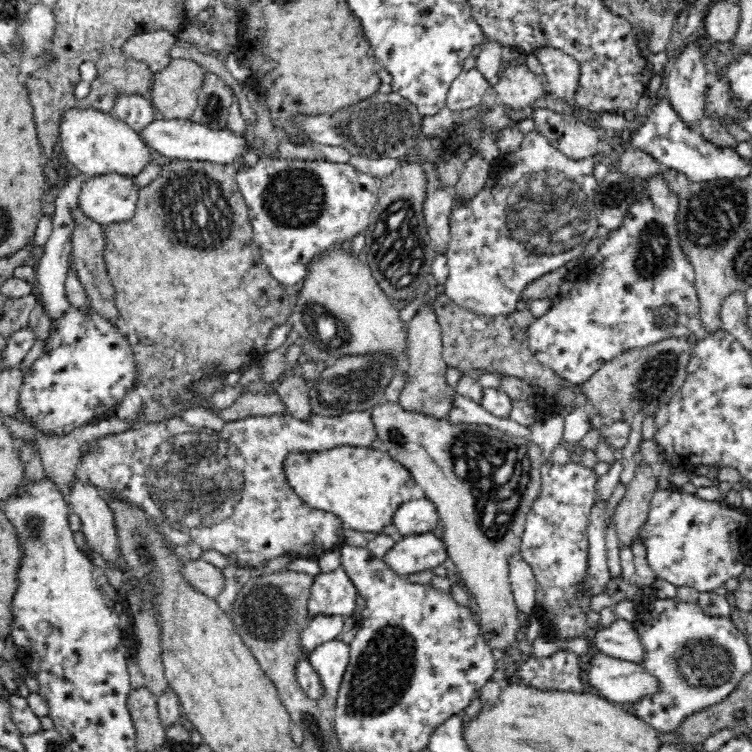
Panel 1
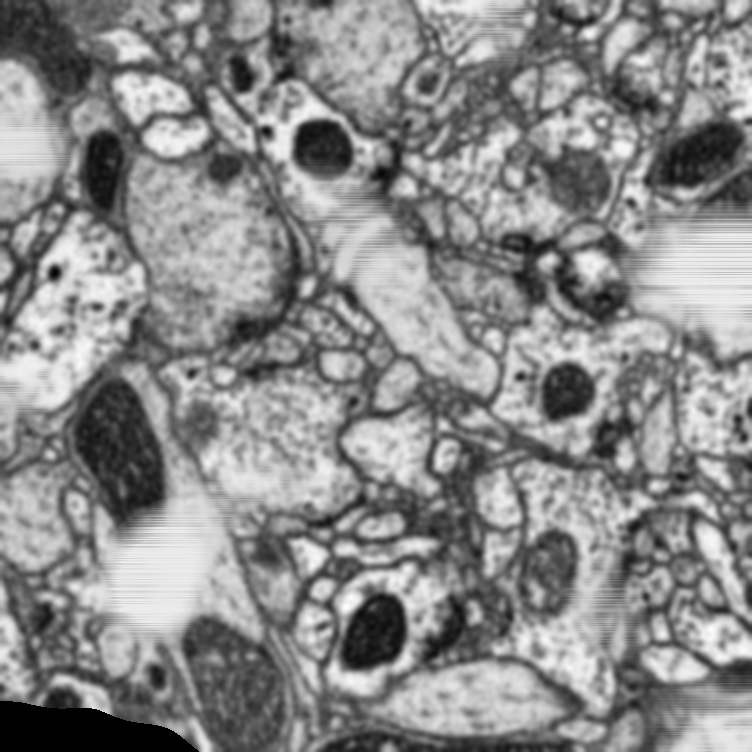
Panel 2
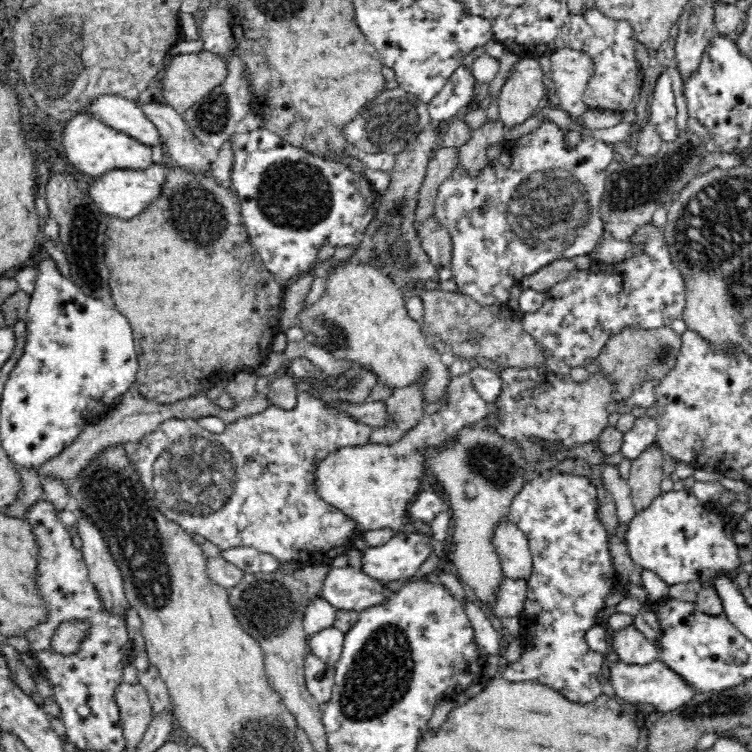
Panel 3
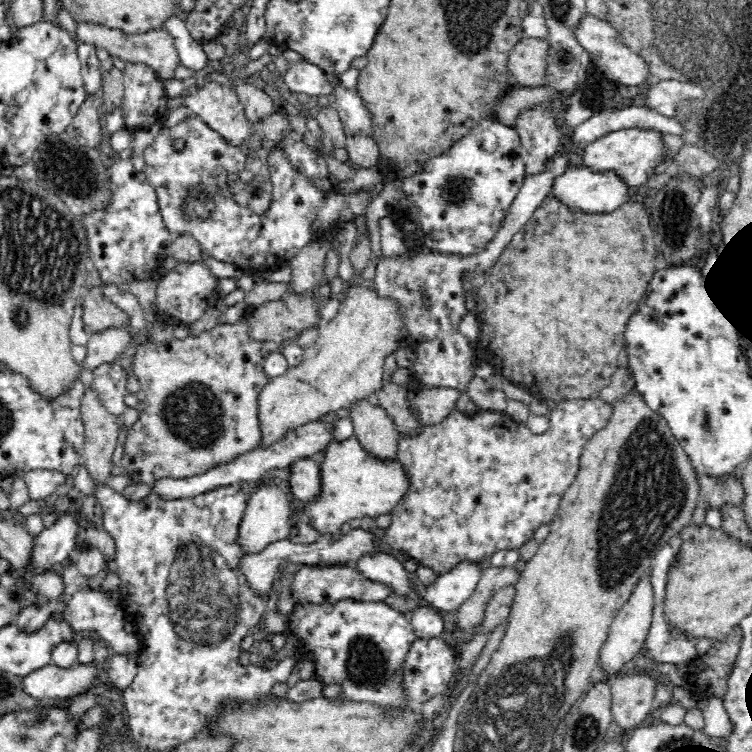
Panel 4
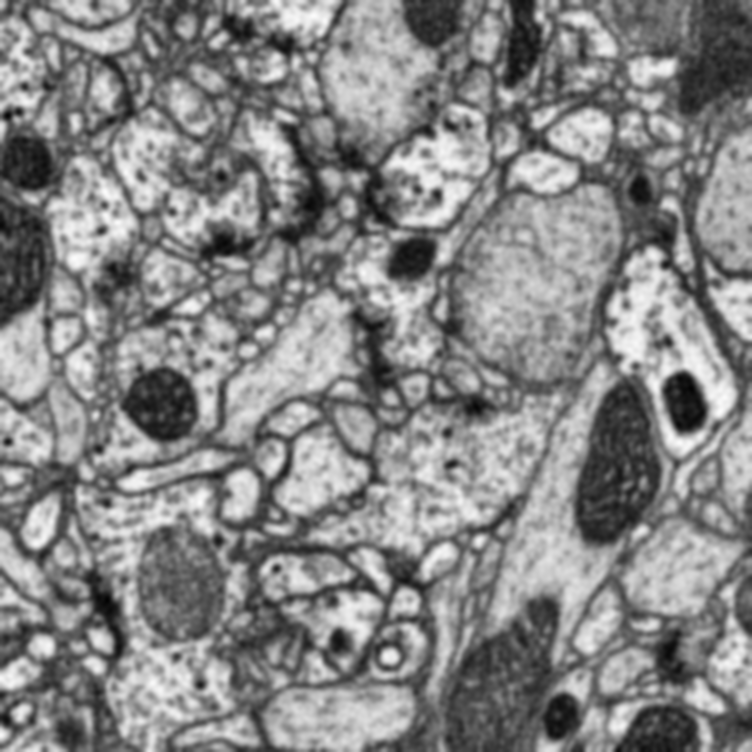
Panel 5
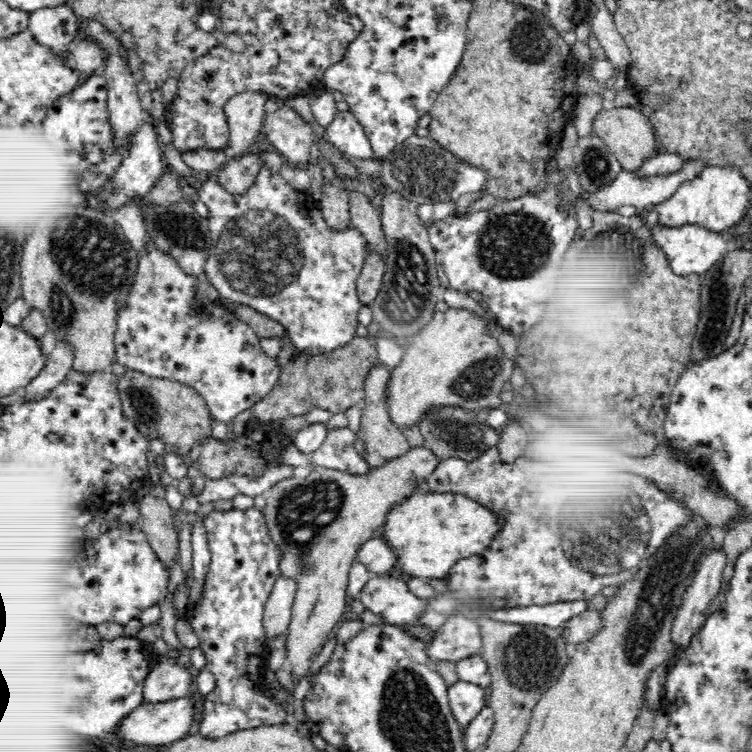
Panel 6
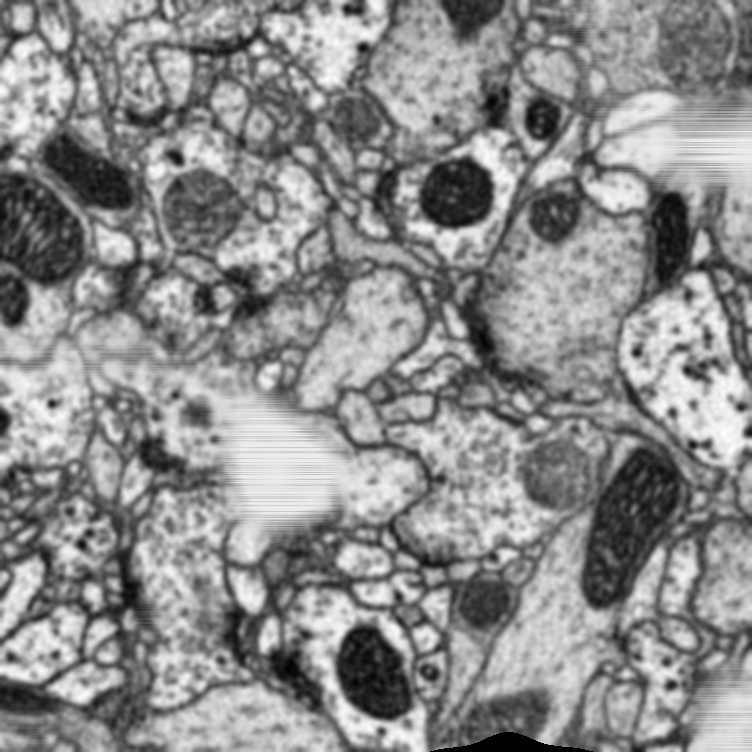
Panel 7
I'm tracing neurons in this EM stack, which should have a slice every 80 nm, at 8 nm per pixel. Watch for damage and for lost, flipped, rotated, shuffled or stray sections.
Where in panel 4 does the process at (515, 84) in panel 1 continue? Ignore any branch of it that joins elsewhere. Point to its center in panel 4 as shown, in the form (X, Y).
(215, 104)

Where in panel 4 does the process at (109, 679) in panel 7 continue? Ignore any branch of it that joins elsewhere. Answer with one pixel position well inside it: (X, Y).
(50, 682)

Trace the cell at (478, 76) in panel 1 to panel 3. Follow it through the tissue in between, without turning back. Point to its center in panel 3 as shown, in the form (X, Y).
(460, 89)

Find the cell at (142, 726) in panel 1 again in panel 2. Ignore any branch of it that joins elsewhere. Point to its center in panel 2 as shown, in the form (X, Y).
(116, 643)

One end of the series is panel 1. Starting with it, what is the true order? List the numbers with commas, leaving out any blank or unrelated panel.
1, 6, 3, 7, 2, 4, 5

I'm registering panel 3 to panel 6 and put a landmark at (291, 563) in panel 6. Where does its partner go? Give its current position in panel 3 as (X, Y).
(507, 520)

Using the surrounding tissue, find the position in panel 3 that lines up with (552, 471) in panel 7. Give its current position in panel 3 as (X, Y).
(199, 471)

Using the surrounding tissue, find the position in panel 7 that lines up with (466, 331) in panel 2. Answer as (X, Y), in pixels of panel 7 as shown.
(300, 363)

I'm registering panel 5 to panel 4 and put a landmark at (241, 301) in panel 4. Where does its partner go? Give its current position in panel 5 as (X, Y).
(210, 290)

